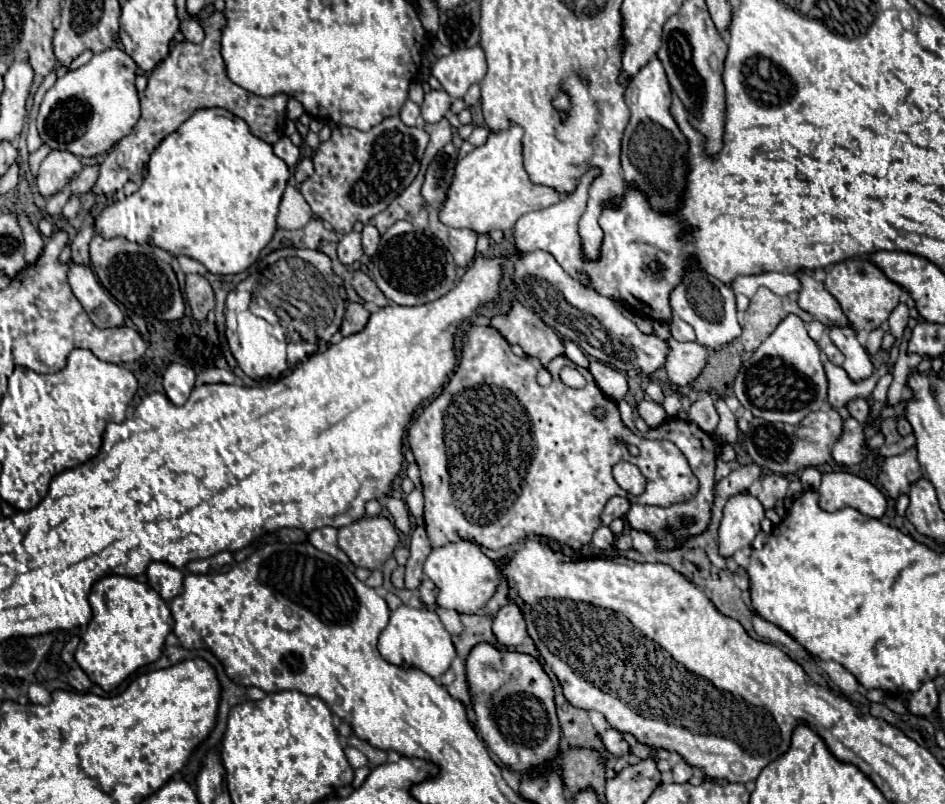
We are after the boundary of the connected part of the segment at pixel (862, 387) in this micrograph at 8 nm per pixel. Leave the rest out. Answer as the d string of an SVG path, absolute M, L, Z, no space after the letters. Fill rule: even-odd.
M824 359L824 371L828 377L828 401L832 407L844 407L848 401L856 399L856 397L870 397L874 385L889 370L889 365L883 363L875 372L862 381L852 381L848 377L848 373L834 365L828 363L828 359Z

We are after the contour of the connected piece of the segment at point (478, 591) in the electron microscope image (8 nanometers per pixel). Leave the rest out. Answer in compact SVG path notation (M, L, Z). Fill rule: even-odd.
M456 541L448 543L444 547L432 549L424 563L424 573L430 577L430 581L438 587L438 607L442 609L454 609L464 615L474 615L478 609L482 609L488 599L494 595L498 583L500 583L500 571L494 565L492 559L488 559L476 545L468 541Z

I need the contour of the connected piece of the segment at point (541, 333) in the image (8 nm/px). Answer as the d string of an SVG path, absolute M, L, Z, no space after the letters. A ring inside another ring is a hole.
M522 303L510 307L506 315L492 317L490 325L498 329L508 343L516 343L526 355L538 357L544 365L554 357L562 355L562 341L534 311L526 309Z

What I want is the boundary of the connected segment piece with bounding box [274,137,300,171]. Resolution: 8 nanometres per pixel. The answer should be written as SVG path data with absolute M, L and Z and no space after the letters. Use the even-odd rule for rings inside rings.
M282 137L282 139L274 145L274 153L290 167L290 171L296 167L296 163L298 163L298 159L300 159L298 147L296 147L288 137Z

